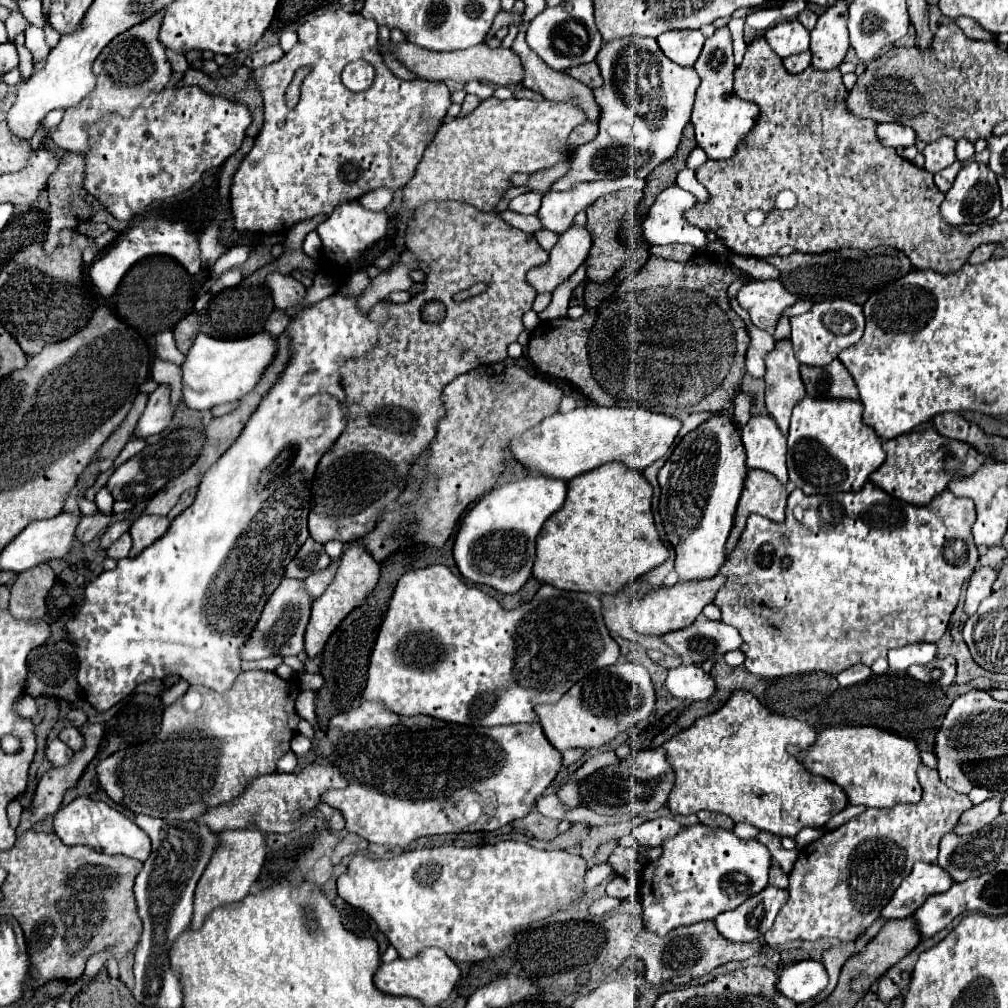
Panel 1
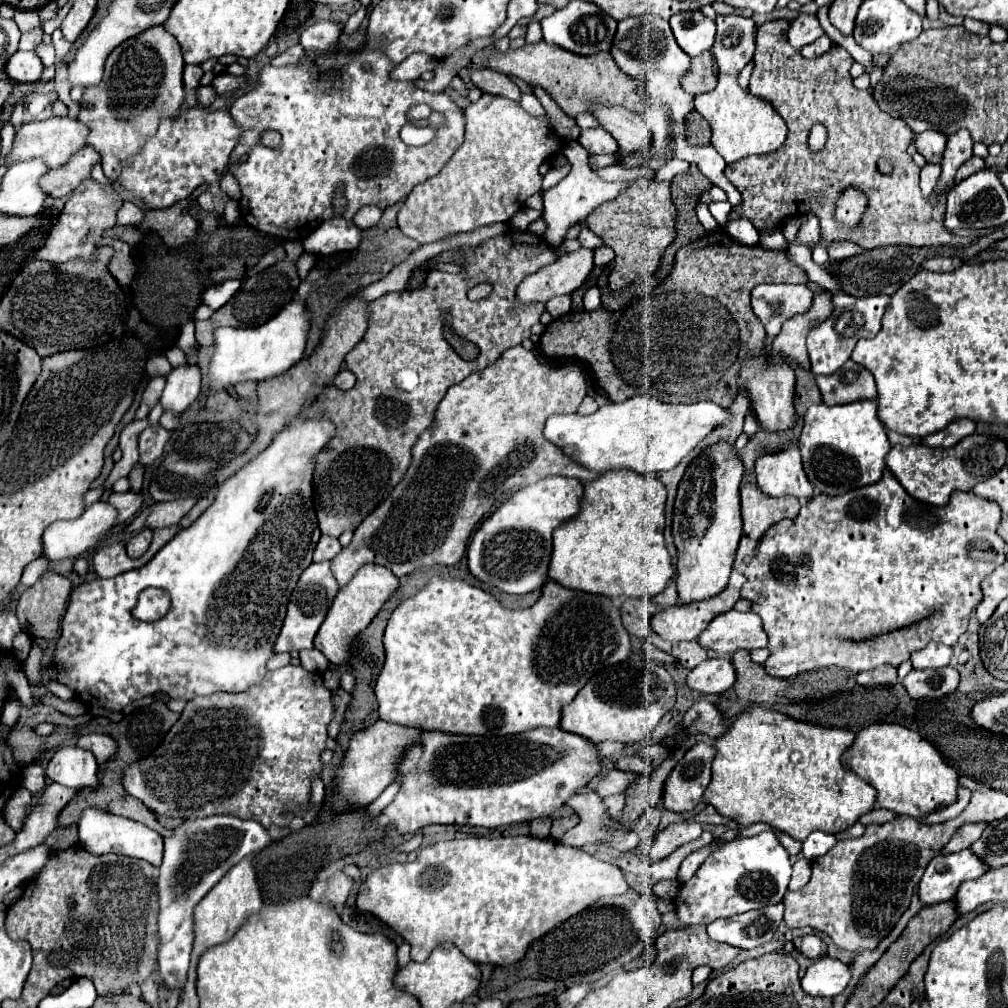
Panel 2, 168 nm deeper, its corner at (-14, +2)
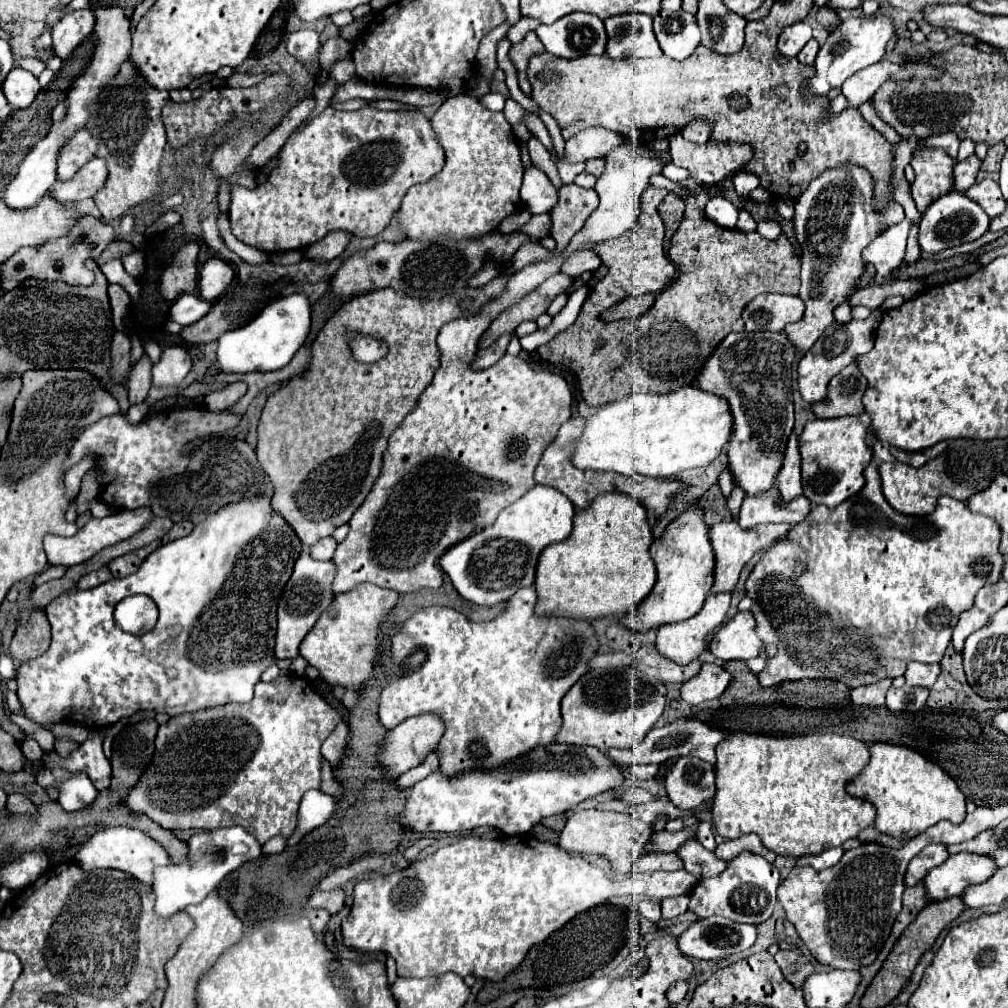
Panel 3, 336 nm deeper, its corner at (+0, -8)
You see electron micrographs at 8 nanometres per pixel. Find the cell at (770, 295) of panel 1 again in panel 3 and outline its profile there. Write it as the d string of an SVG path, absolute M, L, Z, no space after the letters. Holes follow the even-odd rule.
M760 294L742 312L746 330L780 332L786 324L798 322L804 316L804 302L798 296Z

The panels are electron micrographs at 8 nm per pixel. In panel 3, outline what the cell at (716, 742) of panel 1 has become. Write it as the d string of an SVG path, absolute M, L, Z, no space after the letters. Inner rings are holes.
M738 732L718 744L716 758L716 796L710 810L718 834L724 838L738 838L754 832L768 850L788 858L802 858L842 846L850 838L858 838L858 834L876 820L876 808L870 802L846 792L848 780L854 780L870 760L868 746L852 736L814 732L776 738Z

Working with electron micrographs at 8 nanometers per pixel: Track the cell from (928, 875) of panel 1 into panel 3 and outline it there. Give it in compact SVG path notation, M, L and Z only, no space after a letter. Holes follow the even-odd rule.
M960 852L956 856L950 856L944 864L936 866L924 878L926 894L930 896L930 900L960 896L968 886L986 882L994 874L994 870L994 856Z

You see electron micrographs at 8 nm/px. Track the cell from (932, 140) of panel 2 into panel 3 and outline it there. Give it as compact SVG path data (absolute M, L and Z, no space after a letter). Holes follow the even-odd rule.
M918 144L918 148L914 150L914 158L912 158L912 168L916 172L916 180L912 182L912 198L916 202L918 212L922 214L934 200L938 200L938 196L944 196L946 192L954 190L954 164L956 160L946 156L946 152L942 150L922 150L922 146Z

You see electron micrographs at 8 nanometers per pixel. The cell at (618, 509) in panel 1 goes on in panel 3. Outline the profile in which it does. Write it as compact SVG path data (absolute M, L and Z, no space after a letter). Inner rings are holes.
M608 492L598 496L590 508L578 510L574 516L572 534L558 544L550 544L542 550L538 566L536 566L536 582L534 588L538 592L538 602L534 612L546 616L570 616L580 620L606 618L620 612L630 612L644 596L650 594L656 584L656 566L650 558L652 546L652 528L648 520L646 508L638 504L628 494Z

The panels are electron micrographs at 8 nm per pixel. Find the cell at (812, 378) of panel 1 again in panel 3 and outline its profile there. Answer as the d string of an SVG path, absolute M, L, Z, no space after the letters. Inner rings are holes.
M850 364L830 380L826 400L812 404L812 410L818 418L860 416L864 414L864 388L866 378L862 376L856 364Z

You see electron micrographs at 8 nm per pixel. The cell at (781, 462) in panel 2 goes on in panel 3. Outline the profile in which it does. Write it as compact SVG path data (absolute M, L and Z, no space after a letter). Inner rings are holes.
M772 488L766 494L744 498L738 524L742 526L742 530L750 530L758 524L770 524L770 522L798 524L808 516L810 510L812 506L804 496L792 500L790 504L784 504L778 488Z

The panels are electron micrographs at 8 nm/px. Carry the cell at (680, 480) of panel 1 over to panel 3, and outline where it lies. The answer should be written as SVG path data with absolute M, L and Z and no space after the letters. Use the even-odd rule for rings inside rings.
M698 504L682 512L678 520L666 526L664 534L654 540L650 554L656 562L658 580L652 592L620 620L632 632L642 634L648 630L658 630L664 624L684 622L696 616L706 596L710 594L710 588L714 584L714 552L708 538L708 528L704 524L704 514Z

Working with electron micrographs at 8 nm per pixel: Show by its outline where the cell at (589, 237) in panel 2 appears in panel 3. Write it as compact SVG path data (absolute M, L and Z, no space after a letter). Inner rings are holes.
M538 214L538 216L532 216L530 222L520 228L520 232L526 232L530 236L530 240L542 240L542 238L550 236L550 226L552 226L550 216Z

